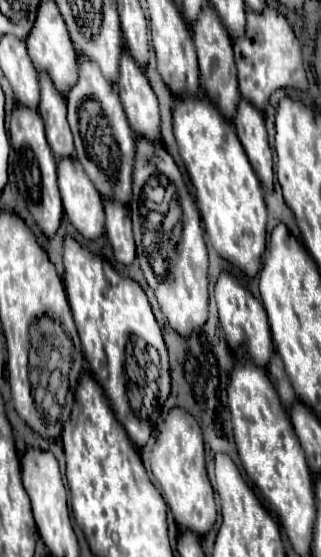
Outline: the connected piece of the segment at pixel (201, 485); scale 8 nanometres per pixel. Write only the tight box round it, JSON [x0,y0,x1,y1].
[151,408,215,534]

